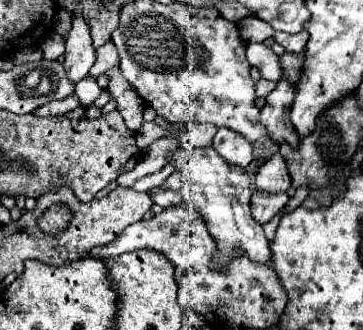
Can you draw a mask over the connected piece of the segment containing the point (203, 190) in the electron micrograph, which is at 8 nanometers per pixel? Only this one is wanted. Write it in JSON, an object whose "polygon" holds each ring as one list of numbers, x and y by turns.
{"polygon":[[178,147,172,153,170,163,174,163,178,171,186,171,188,177,184,179,180,195,186,205,192,205,192,209,198,211,216,241,218,251,210,267,214,271,228,271,230,261,240,255,246,255,250,261,266,265,270,261,270,247,268,239,264,237,262,225,258,225,250,215,250,197,254,193,254,183,248,177,246,169,228,165,212,147,200,151,192,147]]}

